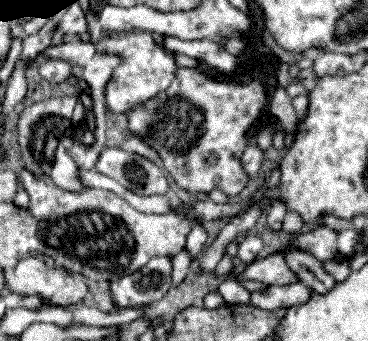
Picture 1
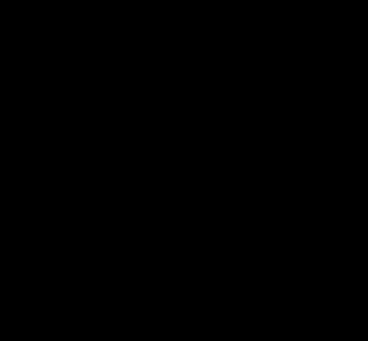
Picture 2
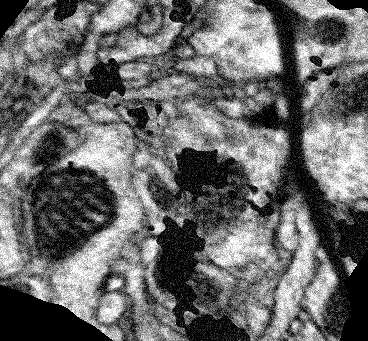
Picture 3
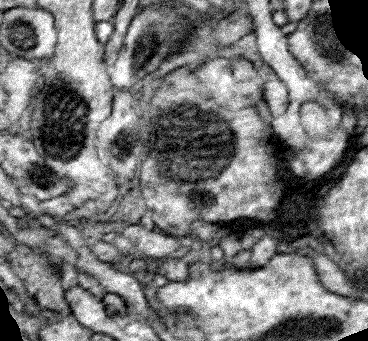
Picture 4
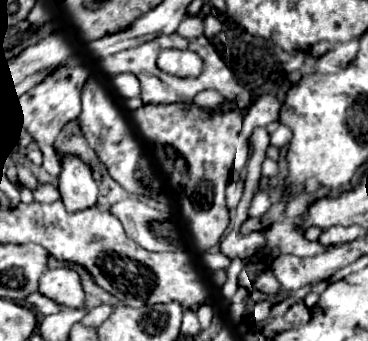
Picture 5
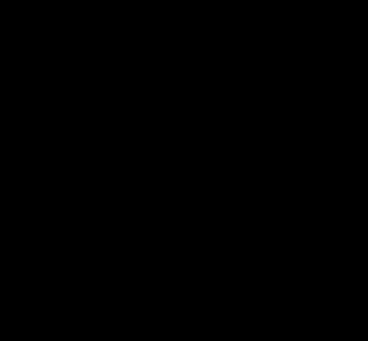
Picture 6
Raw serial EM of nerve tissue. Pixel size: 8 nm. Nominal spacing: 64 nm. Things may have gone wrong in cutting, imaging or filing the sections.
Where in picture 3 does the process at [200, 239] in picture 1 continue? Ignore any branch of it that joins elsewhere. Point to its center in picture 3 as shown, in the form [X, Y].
[100, 113]

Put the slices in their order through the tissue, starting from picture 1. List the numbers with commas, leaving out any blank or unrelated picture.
1, 3, 4, 5

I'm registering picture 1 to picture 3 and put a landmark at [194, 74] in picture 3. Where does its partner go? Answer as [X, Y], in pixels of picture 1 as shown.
[271, 200]

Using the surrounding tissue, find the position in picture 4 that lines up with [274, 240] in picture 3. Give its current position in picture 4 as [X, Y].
[265, 97]

